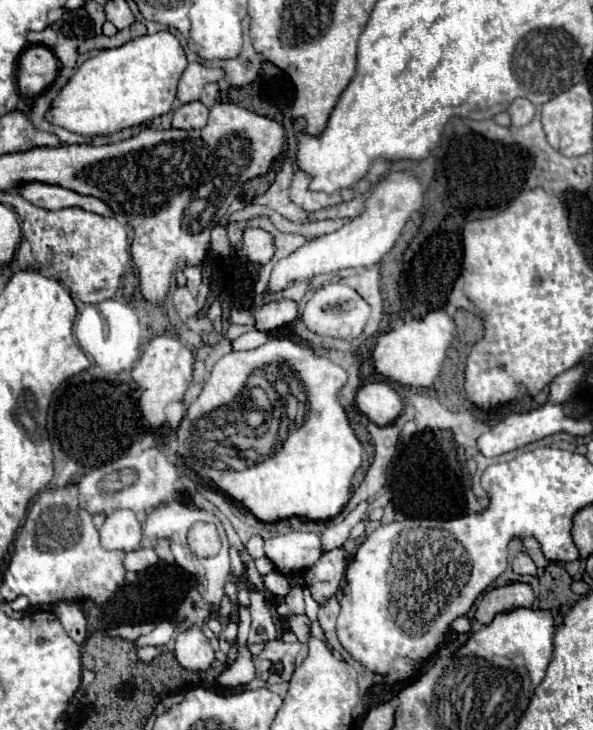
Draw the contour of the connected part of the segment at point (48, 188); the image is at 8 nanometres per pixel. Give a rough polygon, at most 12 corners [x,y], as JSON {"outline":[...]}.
{"outline":[[39,181],[17,193],[41,209],[81,207],[103,217],[111,209],[97,197]]}

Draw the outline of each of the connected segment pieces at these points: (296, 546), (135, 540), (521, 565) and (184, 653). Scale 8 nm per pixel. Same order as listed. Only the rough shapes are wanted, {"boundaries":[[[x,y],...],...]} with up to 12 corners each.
{"boundaries":[[[319,533],[265,541],[283,575],[299,575],[323,555]],[[115,511],[99,531],[103,549],[135,551],[141,521]],[[517,553],[511,567],[517,575],[537,575],[527,553]],[[201,627],[177,633],[175,657],[187,671],[211,667],[215,651]]]}

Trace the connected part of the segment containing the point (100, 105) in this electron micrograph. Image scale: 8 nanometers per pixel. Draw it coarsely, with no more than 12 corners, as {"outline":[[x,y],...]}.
{"outline":[[169,31],[103,49],[47,121],[111,135],[171,111],[185,51]]}

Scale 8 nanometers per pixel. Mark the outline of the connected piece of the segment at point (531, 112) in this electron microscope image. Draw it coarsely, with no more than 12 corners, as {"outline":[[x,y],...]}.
{"outline":[[515,99],[509,105],[511,125],[527,125],[537,107],[527,99]]}

